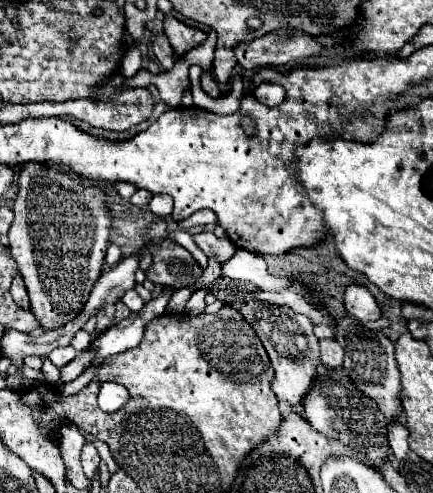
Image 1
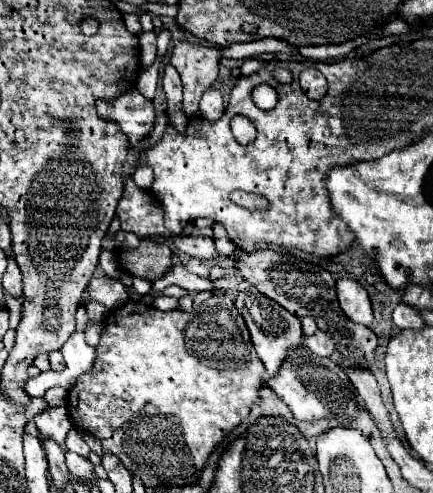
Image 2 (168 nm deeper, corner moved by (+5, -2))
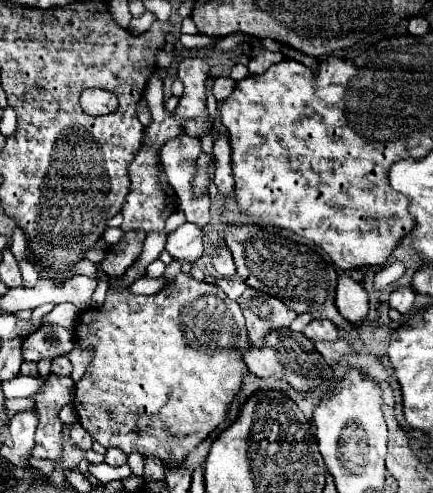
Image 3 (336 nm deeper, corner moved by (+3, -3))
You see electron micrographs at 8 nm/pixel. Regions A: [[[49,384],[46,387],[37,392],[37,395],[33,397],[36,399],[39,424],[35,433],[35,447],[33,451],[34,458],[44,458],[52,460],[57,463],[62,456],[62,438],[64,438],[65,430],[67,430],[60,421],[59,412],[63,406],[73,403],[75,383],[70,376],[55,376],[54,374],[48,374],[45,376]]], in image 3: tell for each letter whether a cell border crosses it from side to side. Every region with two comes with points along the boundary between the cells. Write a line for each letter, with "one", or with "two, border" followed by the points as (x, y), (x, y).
A: one

